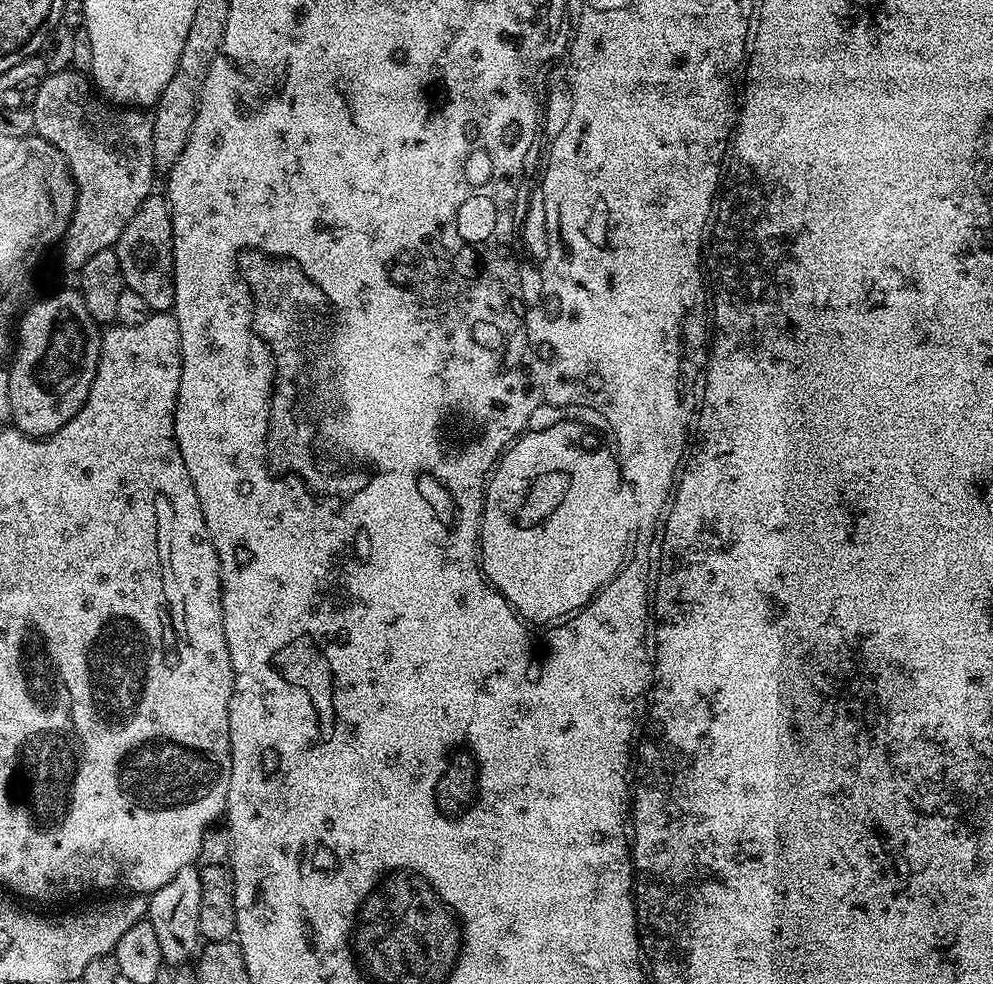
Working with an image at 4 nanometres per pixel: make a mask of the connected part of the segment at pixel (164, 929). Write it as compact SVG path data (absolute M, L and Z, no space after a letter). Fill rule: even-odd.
M196 866L178 870L178 874L174 874L174 878L166 882L166 886L162 886L157 892L148 896L146 922L154 926L154 935L158 938L158 946L162 950L165 965L184 966L197 955L202 944L198 930L198 909L201 902L202 882L199 867Z

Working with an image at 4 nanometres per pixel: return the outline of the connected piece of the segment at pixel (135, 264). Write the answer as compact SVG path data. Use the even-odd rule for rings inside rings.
M163 195L147 196L138 206L134 218L126 222L126 230L116 243L118 266L122 270L124 287L134 290L146 302L149 313L172 312L176 303L172 263L174 262L174 242L172 241L172 211Z

